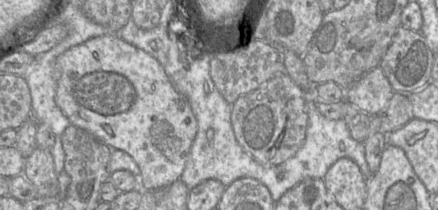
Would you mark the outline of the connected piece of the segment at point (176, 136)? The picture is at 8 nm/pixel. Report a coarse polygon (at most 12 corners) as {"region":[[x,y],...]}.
{"region":[[116,35],[57,57],[56,104],[180,179],[198,124],[159,61]]}

